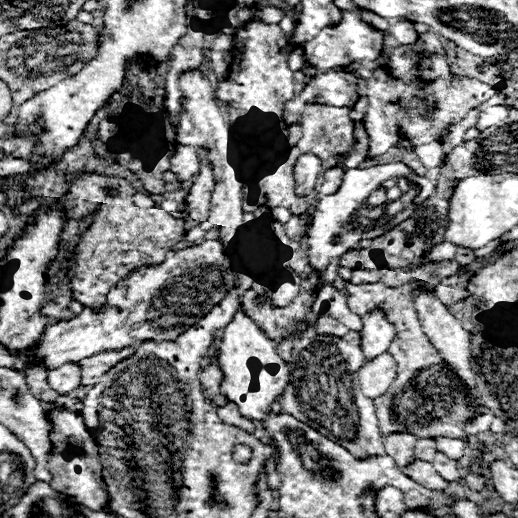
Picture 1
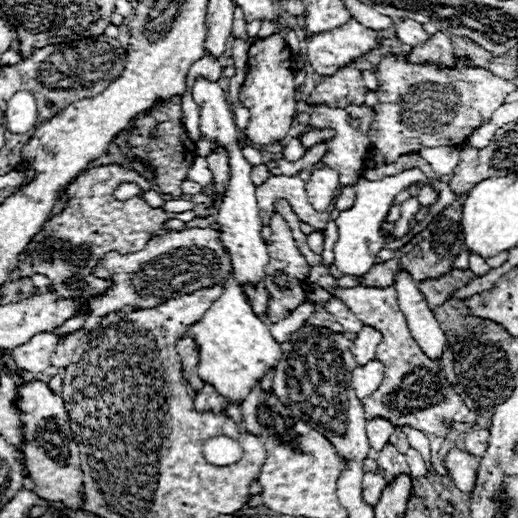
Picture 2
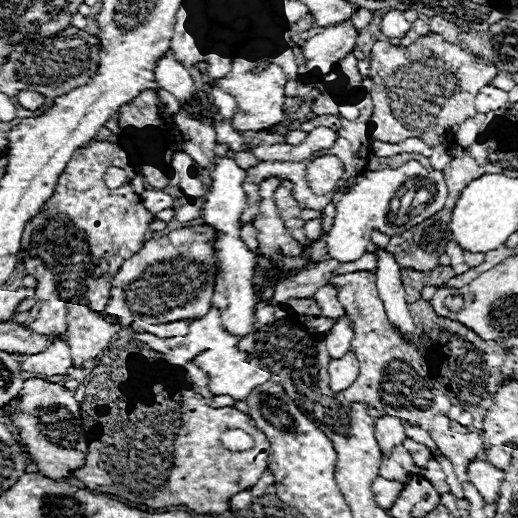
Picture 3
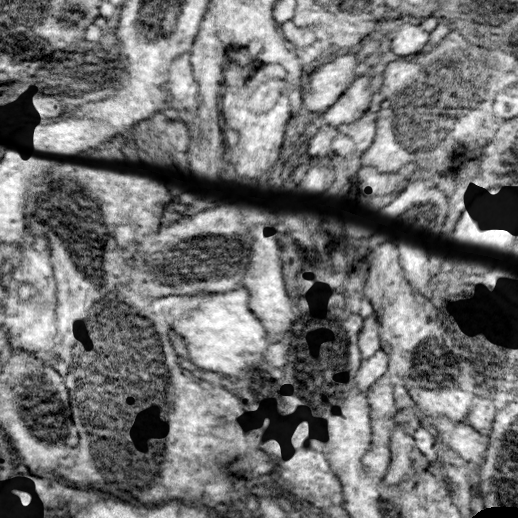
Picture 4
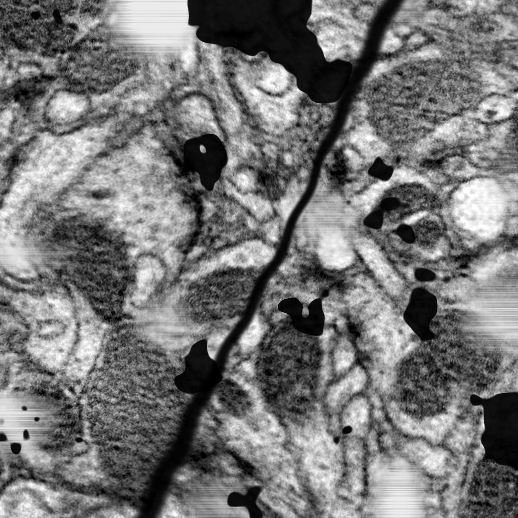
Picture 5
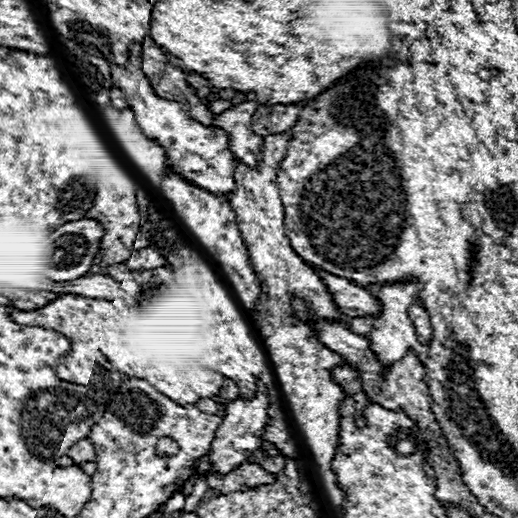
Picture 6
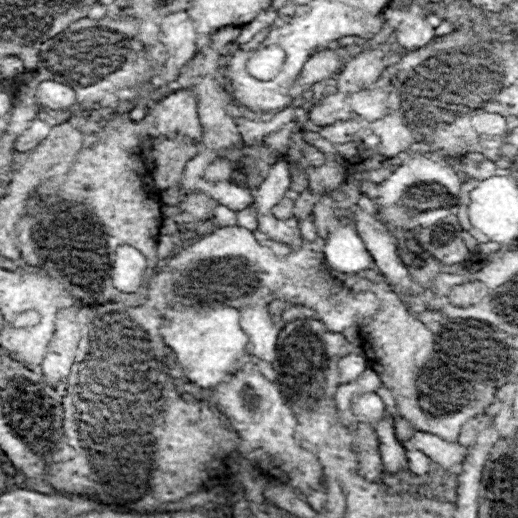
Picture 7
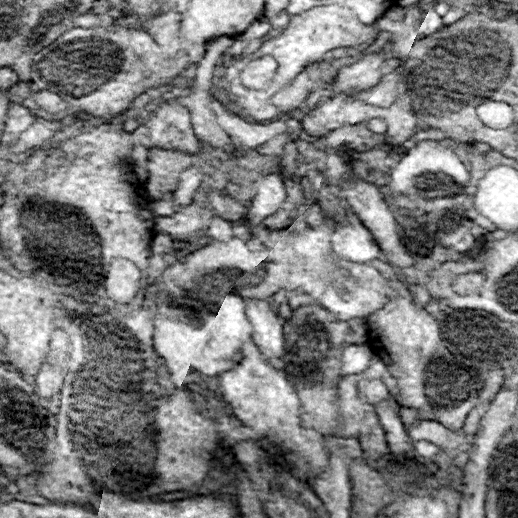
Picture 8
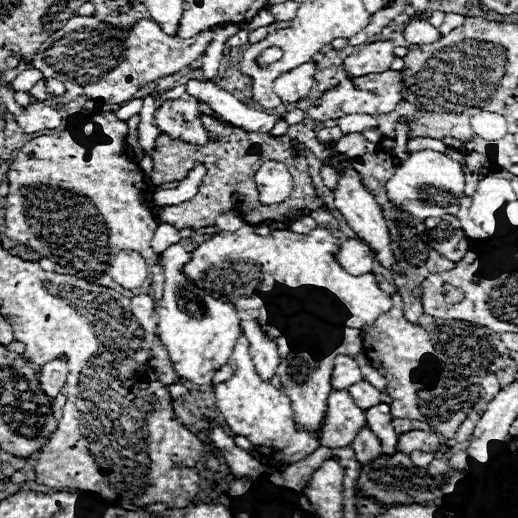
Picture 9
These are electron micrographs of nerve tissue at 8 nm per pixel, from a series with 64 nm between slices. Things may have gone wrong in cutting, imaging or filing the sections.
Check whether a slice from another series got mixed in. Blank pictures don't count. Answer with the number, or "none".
6

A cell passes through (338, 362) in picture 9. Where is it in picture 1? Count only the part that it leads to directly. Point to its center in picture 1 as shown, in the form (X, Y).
(379, 333)

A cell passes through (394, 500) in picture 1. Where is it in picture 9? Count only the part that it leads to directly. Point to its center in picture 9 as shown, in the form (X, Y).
(367, 447)

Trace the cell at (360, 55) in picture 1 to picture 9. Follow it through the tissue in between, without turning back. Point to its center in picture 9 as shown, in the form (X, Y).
(293, 86)

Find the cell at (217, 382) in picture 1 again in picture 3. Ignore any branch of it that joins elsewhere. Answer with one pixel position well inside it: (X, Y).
(198, 375)

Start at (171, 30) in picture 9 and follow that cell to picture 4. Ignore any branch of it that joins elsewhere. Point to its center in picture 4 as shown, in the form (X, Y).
(182, 92)

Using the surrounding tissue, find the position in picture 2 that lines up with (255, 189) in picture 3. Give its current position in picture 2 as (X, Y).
(265, 201)

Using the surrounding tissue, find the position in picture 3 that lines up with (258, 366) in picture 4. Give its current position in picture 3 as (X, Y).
(262, 382)

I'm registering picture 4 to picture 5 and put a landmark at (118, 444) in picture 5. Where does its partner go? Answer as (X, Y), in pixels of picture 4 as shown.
(105, 433)

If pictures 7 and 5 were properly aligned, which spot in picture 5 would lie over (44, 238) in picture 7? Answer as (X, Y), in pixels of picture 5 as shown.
(52, 249)

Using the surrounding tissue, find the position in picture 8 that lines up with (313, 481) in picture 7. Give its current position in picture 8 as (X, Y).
(319, 470)

